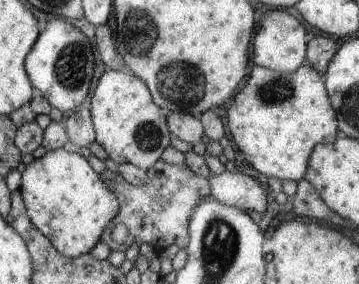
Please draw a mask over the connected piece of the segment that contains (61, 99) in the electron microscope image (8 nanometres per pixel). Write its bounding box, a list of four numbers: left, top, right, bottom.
[24,16,94,111]

